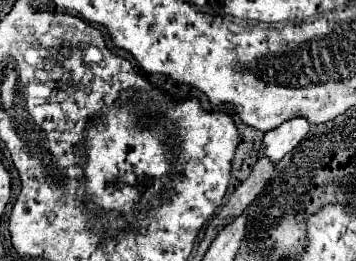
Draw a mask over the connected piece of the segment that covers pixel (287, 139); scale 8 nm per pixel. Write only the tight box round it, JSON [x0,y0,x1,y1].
[260,117,310,163]

